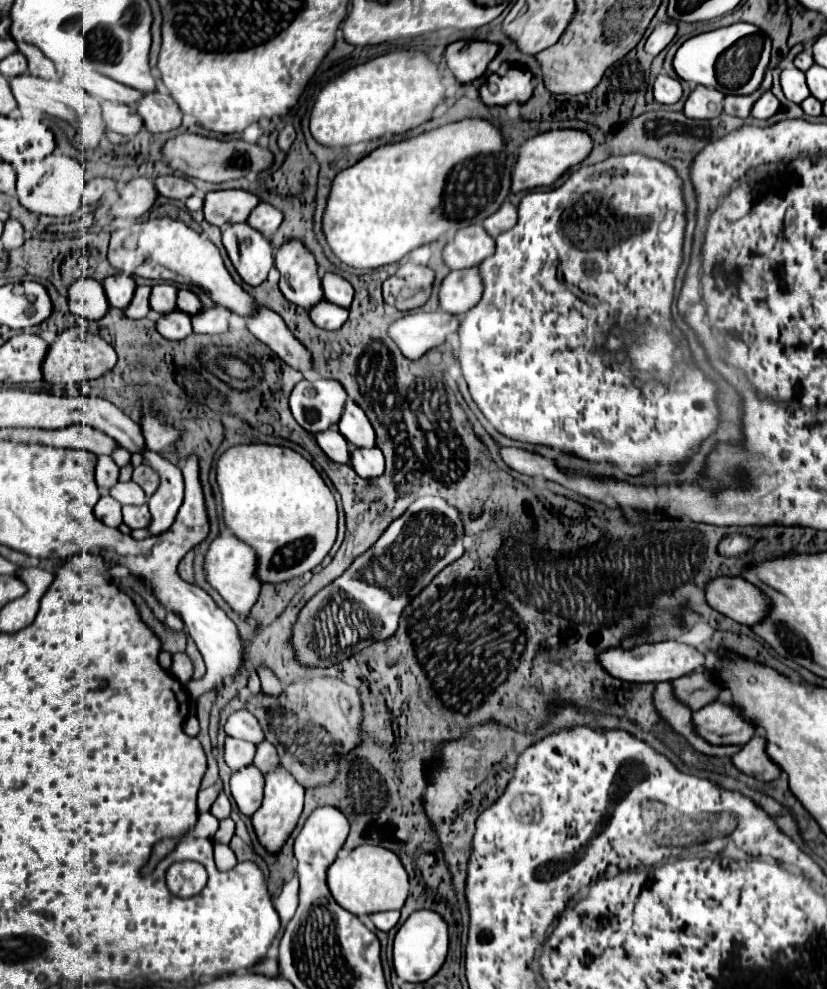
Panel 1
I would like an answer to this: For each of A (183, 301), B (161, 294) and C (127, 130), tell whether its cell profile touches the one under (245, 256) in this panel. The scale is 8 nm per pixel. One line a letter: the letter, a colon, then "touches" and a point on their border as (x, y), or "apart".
A: apart
B: apart
C: apart

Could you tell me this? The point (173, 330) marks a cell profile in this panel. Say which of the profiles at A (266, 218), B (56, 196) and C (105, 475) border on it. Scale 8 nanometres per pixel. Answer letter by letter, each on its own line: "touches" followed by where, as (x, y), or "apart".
A: apart
B: apart
C: apart

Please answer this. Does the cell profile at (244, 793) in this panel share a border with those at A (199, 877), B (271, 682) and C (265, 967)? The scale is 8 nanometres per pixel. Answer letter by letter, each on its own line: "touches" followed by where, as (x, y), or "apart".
A: apart
B: apart
C: apart

